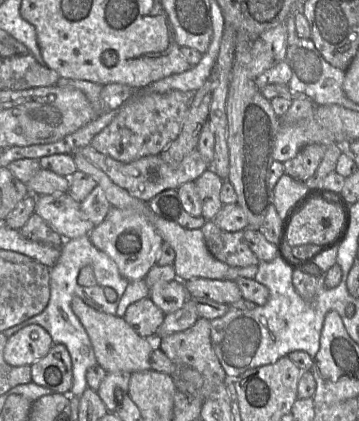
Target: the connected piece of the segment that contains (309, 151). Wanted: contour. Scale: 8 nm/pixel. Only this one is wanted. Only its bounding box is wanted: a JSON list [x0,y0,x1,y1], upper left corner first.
[283,143,325,182]

